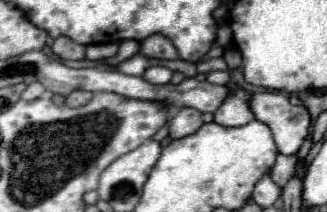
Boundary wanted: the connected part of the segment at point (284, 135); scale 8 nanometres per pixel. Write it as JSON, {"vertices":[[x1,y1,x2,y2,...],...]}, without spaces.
{"vertices":[[257,92,251,98,255,118,265,122,275,138,281,154,297,154,311,126,311,116,305,106,293,106,279,92]]}

